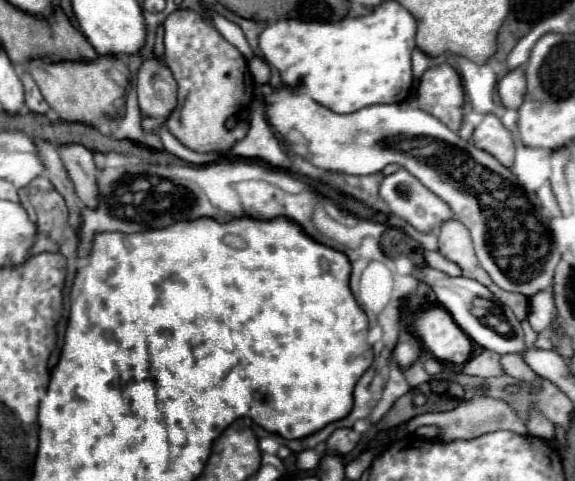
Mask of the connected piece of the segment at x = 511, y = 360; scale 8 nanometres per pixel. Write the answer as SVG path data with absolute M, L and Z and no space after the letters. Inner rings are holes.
M504 354L500 358L500 364L502 364L504 372L508 372L514 378L518 378L520 382L534 382L536 384L536 380L534 380L536 376L528 368L528 364L524 362L524 356L522 354Z

